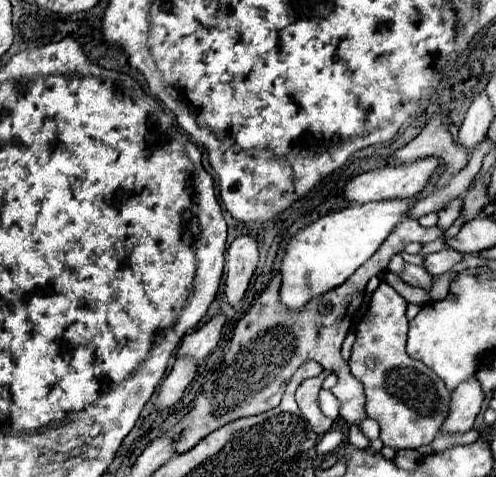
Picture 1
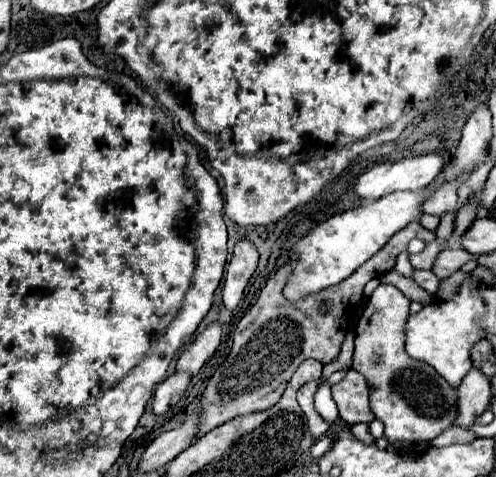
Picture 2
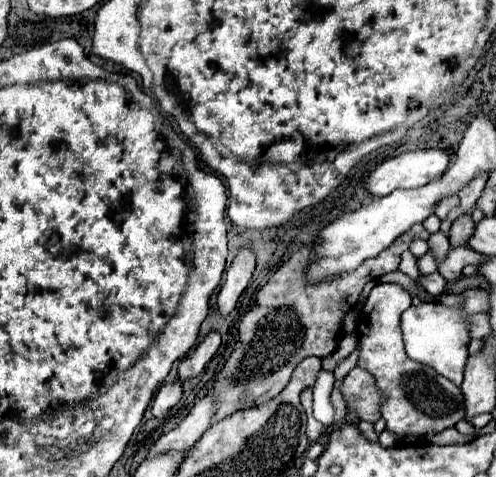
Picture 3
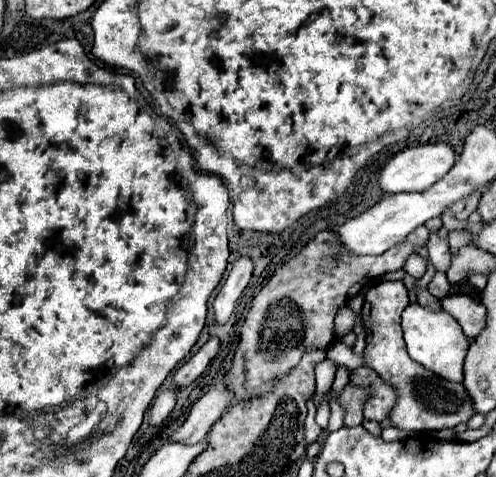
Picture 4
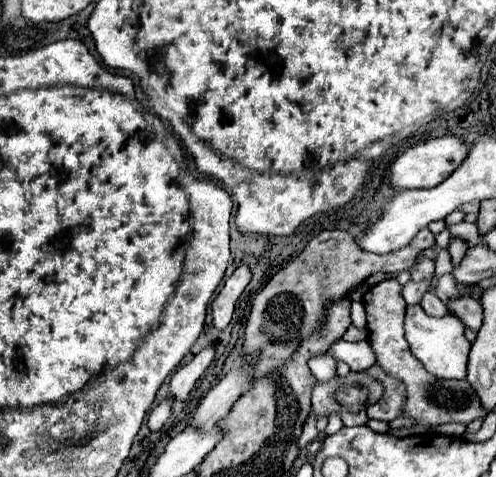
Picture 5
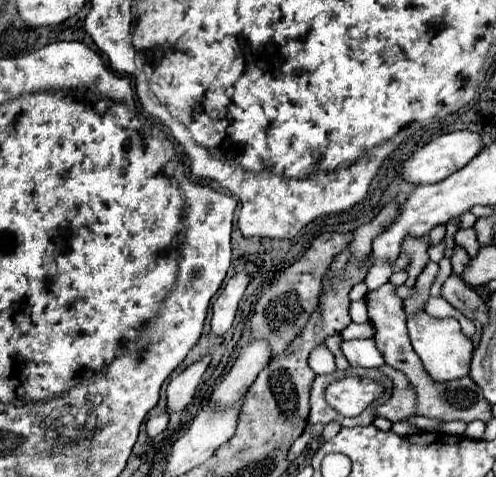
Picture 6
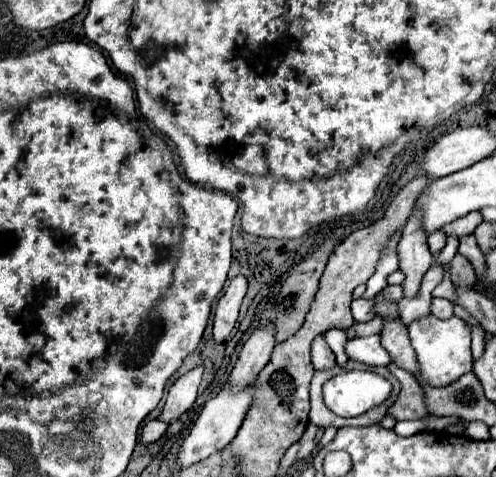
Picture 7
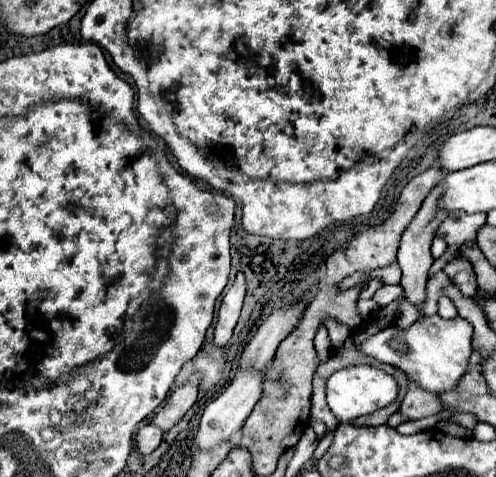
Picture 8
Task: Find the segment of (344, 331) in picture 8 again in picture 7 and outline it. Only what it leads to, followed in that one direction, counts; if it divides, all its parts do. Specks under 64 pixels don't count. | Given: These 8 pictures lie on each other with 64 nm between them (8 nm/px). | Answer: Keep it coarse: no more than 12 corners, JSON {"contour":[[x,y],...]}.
{"contour":[[334,328],[324,334],[336,362],[346,364],[346,332]]}

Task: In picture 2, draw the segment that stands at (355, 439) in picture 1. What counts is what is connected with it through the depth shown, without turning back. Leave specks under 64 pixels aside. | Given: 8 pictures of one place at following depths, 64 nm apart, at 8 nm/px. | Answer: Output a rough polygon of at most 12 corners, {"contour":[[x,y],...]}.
{"contour":[[354,424],[354,438],[362,444],[374,444],[366,424]]}

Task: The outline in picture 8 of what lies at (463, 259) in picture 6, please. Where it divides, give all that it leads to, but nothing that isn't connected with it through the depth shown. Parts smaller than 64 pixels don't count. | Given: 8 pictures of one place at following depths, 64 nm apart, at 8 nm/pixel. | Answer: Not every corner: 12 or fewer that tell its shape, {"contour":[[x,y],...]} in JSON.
{"contour":[[456,258],[444,272],[464,296],[476,296],[478,284],[468,260]]}

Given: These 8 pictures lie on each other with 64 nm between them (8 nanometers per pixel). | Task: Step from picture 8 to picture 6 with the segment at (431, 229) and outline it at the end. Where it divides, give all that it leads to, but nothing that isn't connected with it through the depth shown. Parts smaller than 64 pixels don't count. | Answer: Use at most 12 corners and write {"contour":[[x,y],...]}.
{"contour":[[420,238],[404,240],[402,252],[410,256],[412,264],[406,286],[414,286],[416,276],[428,262],[424,244]]}

